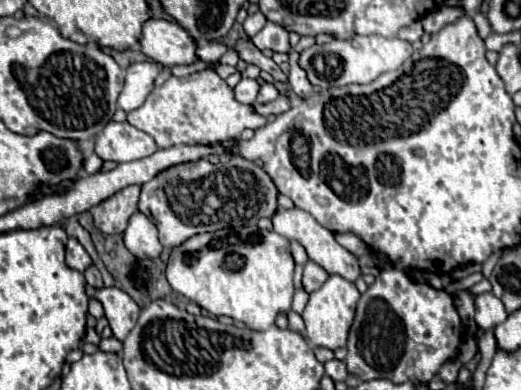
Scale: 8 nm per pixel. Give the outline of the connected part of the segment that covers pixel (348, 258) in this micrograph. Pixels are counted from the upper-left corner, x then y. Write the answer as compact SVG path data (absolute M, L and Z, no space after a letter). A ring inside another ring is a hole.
M293 208L293 210L277 210L277 214L273 216L273 228L275 228L277 234L281 234L281 236L285 236L289 240L293 238L293 240L301 242L303 248L307 250L309 258L313 262L317 262L319 266L323 266L327 272L339 274L339 276L343 276L349 282L355 282L361 276L359 260L349 250L345 250L341 244L337 244L333 232L327 230L327 228L323 228L309 212L299 210L299 208Z

